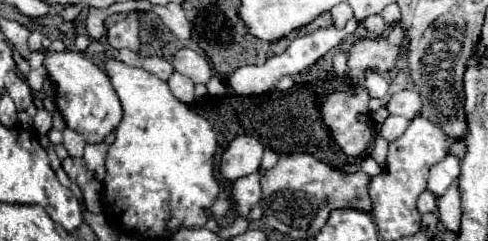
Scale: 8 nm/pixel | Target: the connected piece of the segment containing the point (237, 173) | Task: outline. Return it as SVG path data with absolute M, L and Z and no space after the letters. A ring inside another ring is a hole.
M238 136L232 140L222 156L220 172L228 180L238 180L260 168L264 146L252 136Z

